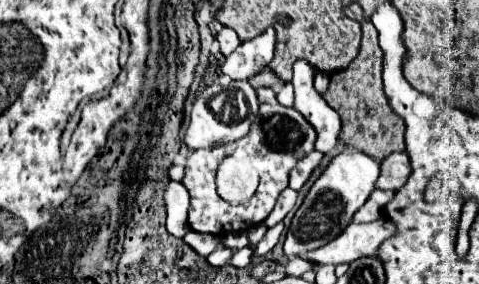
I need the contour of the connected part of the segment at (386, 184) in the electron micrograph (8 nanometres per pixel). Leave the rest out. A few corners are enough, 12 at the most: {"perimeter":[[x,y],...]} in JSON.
{"perimeter":[[391,153],[381,161],[379,189],[405,185],[411,163],[407,153]]}

